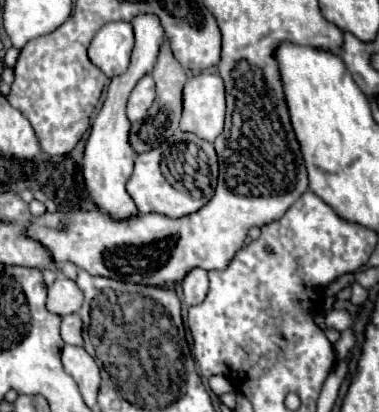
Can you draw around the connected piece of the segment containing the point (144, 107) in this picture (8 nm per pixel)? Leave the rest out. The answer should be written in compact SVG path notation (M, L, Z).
M145 74L137 86L133 88L129 102L127 102L127 116L131 122L139 122L145 118L149 106L153 104L155 98L155 90L153 90L153 78L151 74Z

